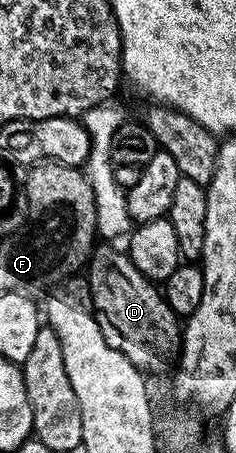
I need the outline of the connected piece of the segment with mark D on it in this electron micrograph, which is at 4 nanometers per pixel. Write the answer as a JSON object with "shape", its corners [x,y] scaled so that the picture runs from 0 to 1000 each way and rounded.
{"shape":[[[419,539],[390,550],[373,572],[369,616],[386,636],[386,660],[398,667],[398,687],[428,724],[445,755],[470,768],[496,768],[568,804],[572,810],[640,821],[682,821],[708,808],[708,790],[725,777],[746,775],[750,762],[771,753],[771,717],[763,700],[712,671],[669,629],[564,583],[542,558],[521,558],[470,539]]]}

